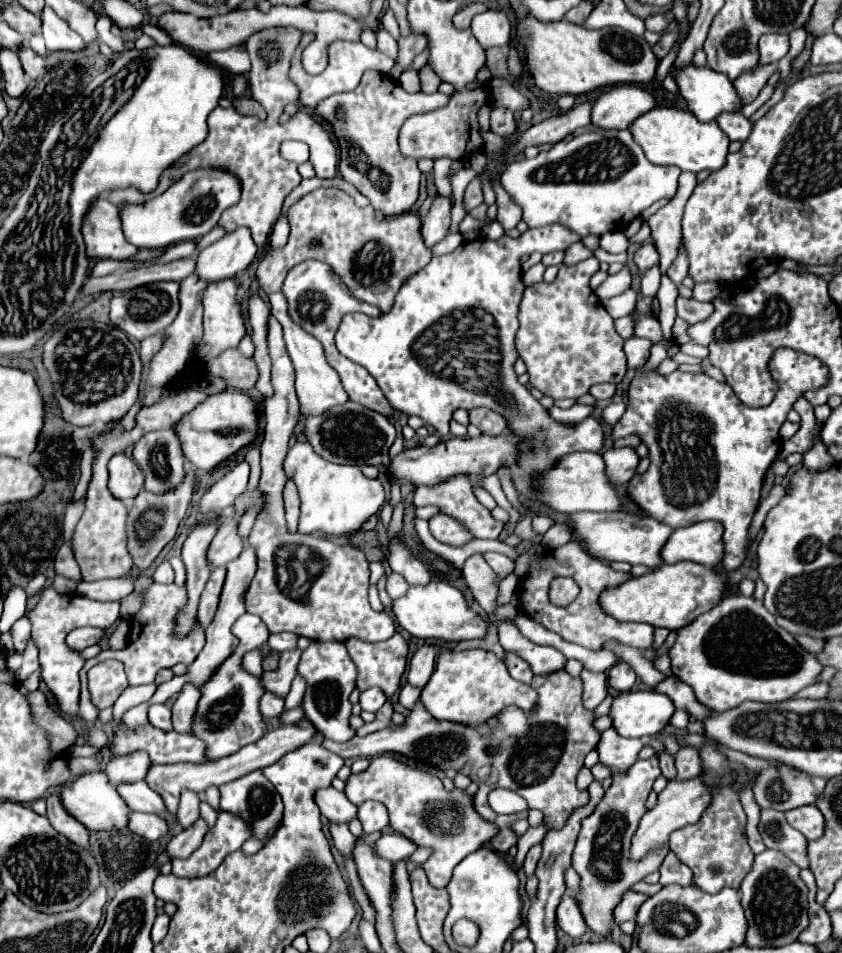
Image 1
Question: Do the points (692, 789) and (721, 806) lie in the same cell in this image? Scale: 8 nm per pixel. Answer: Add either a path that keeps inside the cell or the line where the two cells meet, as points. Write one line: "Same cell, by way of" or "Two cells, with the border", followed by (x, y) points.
Two cells, with the border (668, 846), (670, 836), (675, 831), (696, 824), (703, 816), (704, 810), (709, 808), (711, 804), (714, 794), (711, 793), (711, 788), (701, 777)

